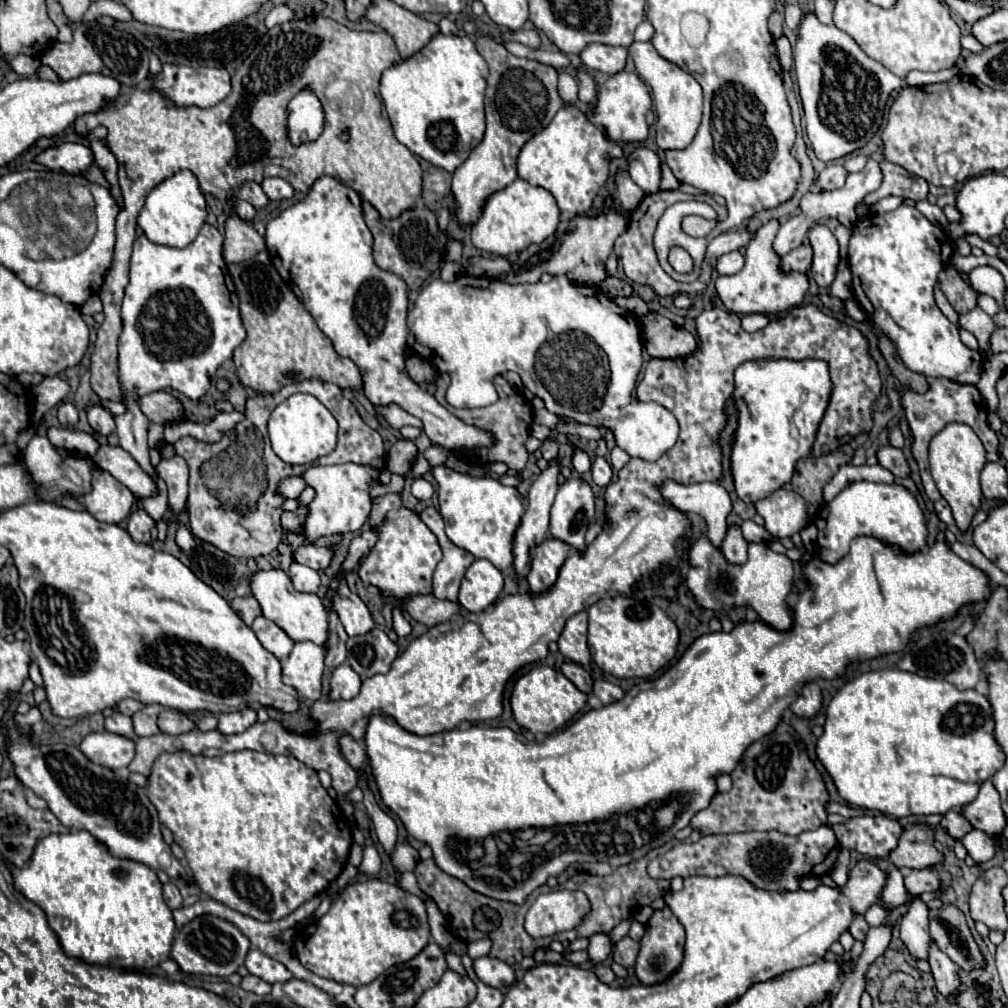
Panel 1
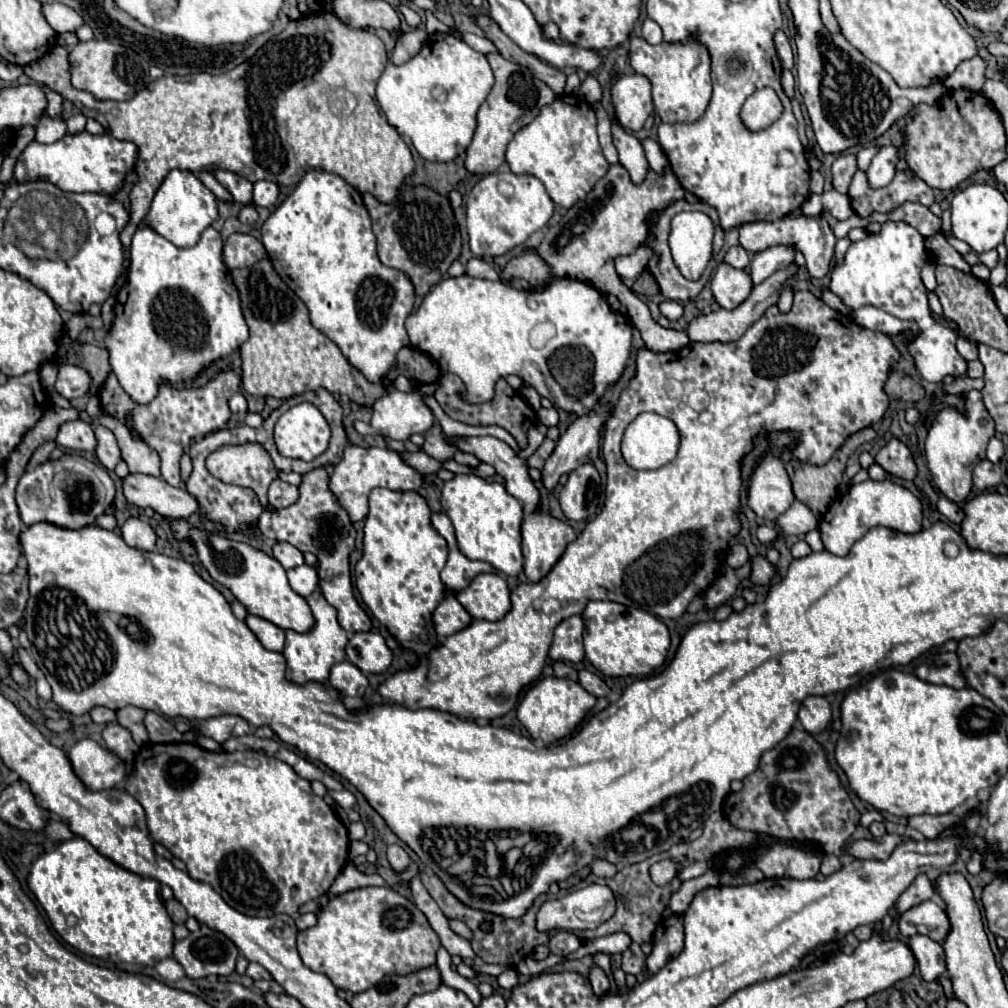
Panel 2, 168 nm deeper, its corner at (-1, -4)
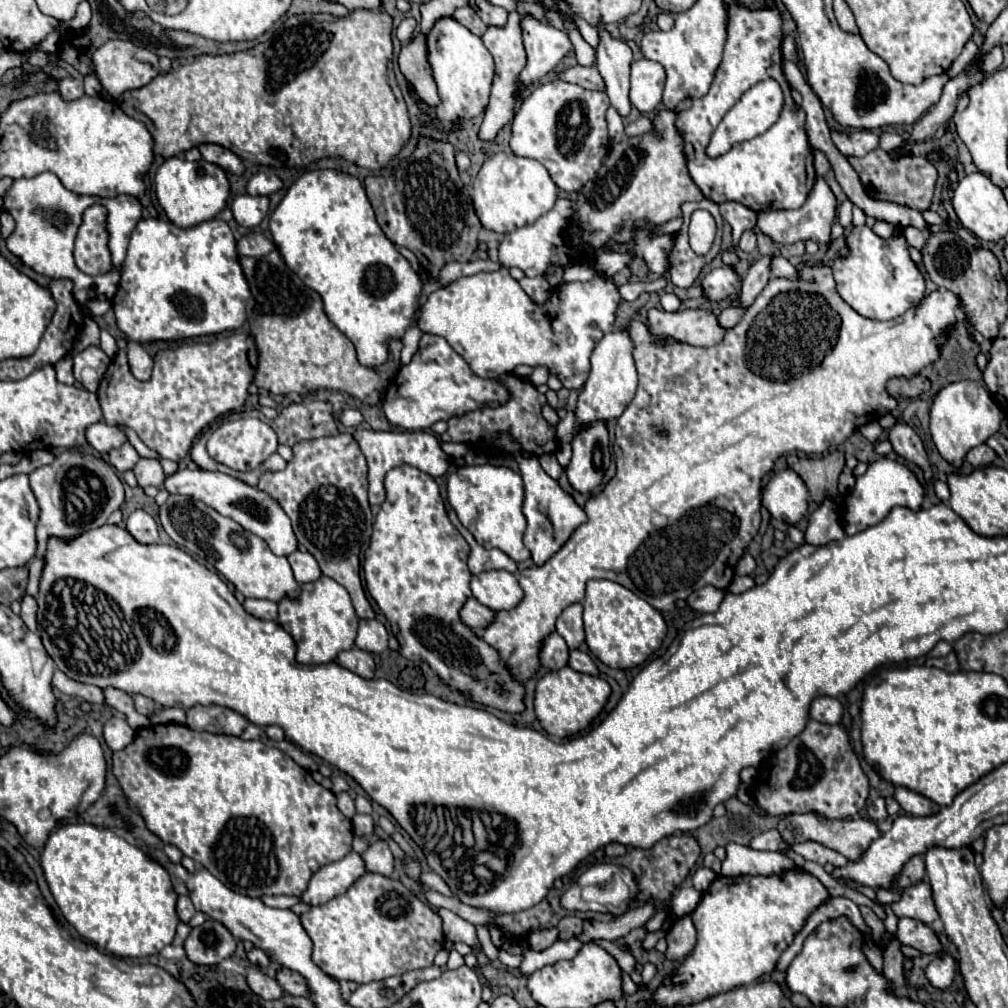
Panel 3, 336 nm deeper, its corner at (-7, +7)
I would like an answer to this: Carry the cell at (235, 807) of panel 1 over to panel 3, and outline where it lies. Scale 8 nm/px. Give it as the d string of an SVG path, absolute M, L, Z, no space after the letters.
M175 723L151 725L151 727L145 727L141 731L137 731L133 743L129 747L125 747L125 751L115 751L113 753L113 773L115 773L123 793L133 803L137 803L137 807L139 807L143 819L145 819L145 825L151 833L155 833L161 841L179 847L183 855L201 863L211 875L217 875L217 879L221 879L221 883L225 883L225 887L229 887L235 893L247 895L247 897L301 895L307 889L309 879L313 877L313 873L317 873L321 867L325 867L329 863L335 863L335 861L343 859L351 851L353 825L337 809L337 799L335 799L333 791L315 783L315 779L309 775L309 771L299 767L289 755L285 755L283 751L279 751L275 747L267 747L261 741L243 741L243 739L233 737L233 735L199 733L199 731L193 731L185 725L175 725Z

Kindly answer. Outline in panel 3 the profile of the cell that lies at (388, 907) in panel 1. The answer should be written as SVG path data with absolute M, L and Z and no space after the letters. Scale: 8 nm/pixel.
M365 873L343 895L333 897L323 905L311 907L301 915L301 923L313 941L313 961L337 981L347 979L355 983L371 983L391 975L403 975L413 969L429 967L433 965L437 951L443 949L441 941L445 941L445 935L441 935L443 921L439 913L427 903L419 901L401 881L379 873Z

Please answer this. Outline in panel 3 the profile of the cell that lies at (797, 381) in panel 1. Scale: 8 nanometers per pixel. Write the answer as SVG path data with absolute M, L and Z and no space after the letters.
M783 469L767 481L761 501L775 519L795 525L807 511L807 487L793 469Z

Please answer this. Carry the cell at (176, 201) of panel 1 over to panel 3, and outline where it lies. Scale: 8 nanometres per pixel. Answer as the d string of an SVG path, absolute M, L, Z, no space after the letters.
M171 157L159 167L155 177L155 187L157 187L157 201L161 209L165 211L165 215L173 225L183 229L195 227L203 221L217 217L225 209L229 197L227 173L221 167L211 165L207 161L193 163L183 157Z

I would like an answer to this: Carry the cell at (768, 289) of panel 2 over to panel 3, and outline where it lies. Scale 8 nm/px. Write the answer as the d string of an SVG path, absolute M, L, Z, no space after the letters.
M649 309L649 327L655 335L669 335L681 343L689 343L695 347L711 347L723 341L727 329L719 325L717 315L709 309L685 309L685 311L675 311L675 313L667 313L667 311L657 311L657 309Z

